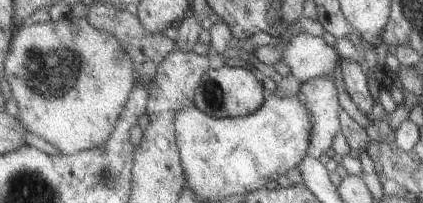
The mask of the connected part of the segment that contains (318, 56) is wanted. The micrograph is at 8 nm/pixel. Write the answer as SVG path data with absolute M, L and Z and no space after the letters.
M303 32L284 44L282 59L300 82L323 76L331 76L335 81L333 73L340 63L340 55L322 37Z

